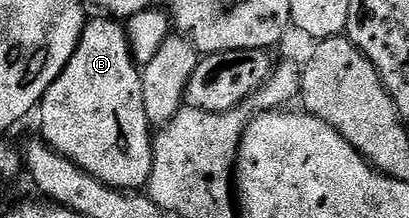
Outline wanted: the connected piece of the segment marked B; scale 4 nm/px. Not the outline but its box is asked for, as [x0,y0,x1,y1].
[41,19,155,190]

